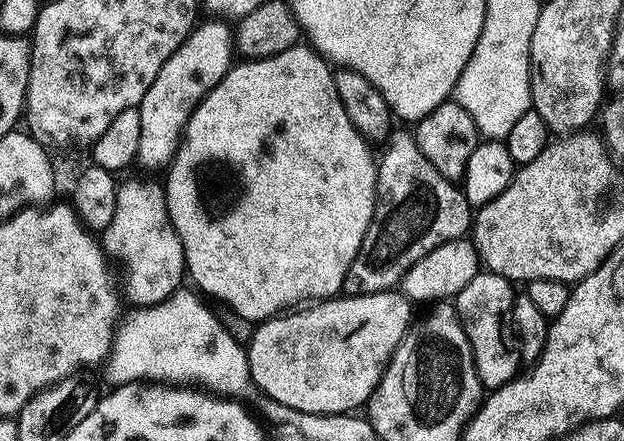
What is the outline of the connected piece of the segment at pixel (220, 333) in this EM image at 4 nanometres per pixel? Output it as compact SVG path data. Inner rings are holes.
M180 289L157 305L135 307L132 315L114 328L110 351L105 360L107 379L111 385L141 382L186 385L230 401L243 401L253 391L246 346L242 342L239 344L234 333L223 327L222 321L202 303L204 300L194 290L191 291Z

